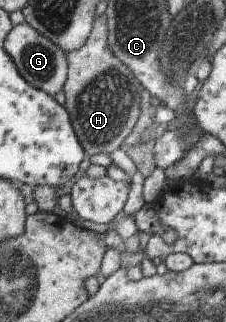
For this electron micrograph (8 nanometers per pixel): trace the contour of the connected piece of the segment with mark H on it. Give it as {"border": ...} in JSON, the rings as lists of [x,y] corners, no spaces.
{"border":[[[104,17],[94,18],[85,43],[75,51],[66,52],[67,77],[63,86],[64,110],[76,140],[86,157],[119,149],[132,132],[140,113],[143,88],[132,71],[125,67],[109,49]]]}

